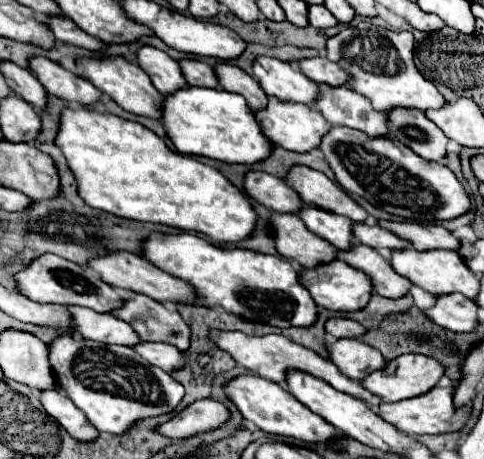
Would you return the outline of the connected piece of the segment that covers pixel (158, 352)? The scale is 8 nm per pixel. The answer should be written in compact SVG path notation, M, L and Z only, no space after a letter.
M139 341L137 345L133 345L133 351L139 353L151 365L165 369L167 373L171 373L173 369L183 367L183 355L181 355L181 351L177 347L173 347L173 345L169 345L169 343Z

